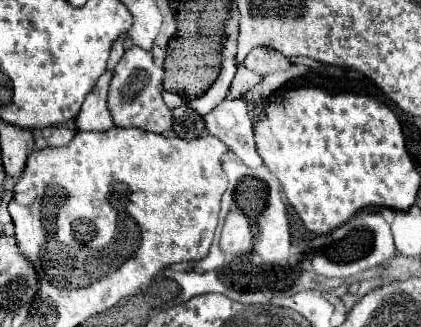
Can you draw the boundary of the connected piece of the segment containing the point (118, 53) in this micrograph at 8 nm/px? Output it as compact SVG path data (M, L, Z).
M124 34L122 36L118 36L118 40L114 42L114 46L112 46L112 54L110 54L108 62L107 62L107 67L106 69L109 72L114 73L114 68L116 66L116 62L122 58L122 54L124 54L124 50L122 50L122 42L124 42Z

